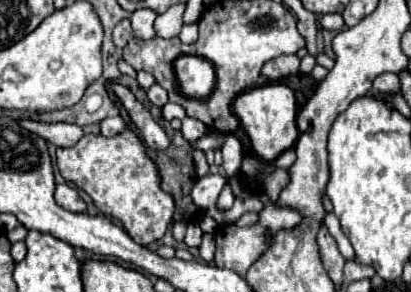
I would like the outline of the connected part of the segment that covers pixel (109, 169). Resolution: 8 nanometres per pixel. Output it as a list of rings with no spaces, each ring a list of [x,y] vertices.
[[[133,131],[123,135],[103,137],[85,135],[73,147],[59,147],[56,164],[65,181],[83,189],[97,205],[97,209],[113,219],[119,219],[125,231],[143,245],[161,239],[173,219],[173,199],[161,189],[161,175],[153,159],[149,159],[145,145]]]

